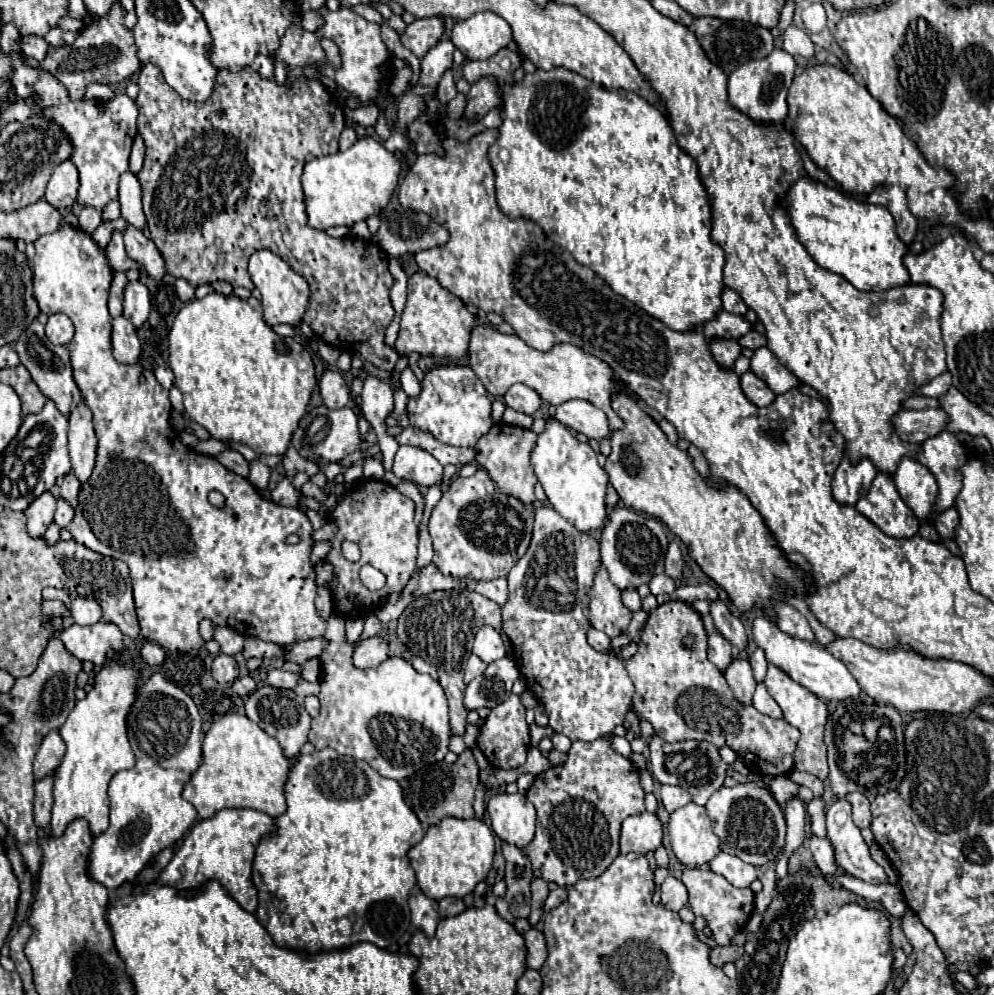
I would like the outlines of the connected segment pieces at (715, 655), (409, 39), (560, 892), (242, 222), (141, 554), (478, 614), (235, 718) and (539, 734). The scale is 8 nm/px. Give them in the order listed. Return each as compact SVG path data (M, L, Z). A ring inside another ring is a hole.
M714 632L708 636L708 660L716 666L720 666L720 670L724 670L734 658L734 646L720 634Z
M438 16L420 18L414 20L410 26L406 26L406 32L400 36L400 42L418 58L422 58L432 46L438 44L442 34L444 34L444 24Z
M558 886L558 888L550 890L550 894L548 894L546 902L544 902L544 912L556 908L560 902L564 902L564 898L566 898L566 888L560 888L560 886Z
M144 64L138 76L138 84L140 84L140 94L136 96L136 106L140 110L138 116L138 136L142 136L144 144L146 144L146 158L144 158L144 166L142 170L136 174L140 186L142 186L142 202L144 202L144 214L148 220L148 230L150 230L150 238L156 244L156 248L160 250L164 264L166 264L166 272L172 274L174 278L184 278L188 280L194 288L202 286L202 284L212 284L216 280L224 280L230 282L234 288L242 286L248 290L254 290L254 284L250 280L248 274L248 258L260 250L260 248L268 248L274 254L282 256L282 260L298 274L302 274L306 278L306 282L310 284L312 296L310 296L310 306L306 312L304 322L322 338L326 340L330 346L338 348L338 350L354 350L358 352L364 360L372 362L376 368L392 372L396 360L398 360L398 352L388 348L384 344L384 332L386 326L392 322L394 318L394 308L390 302L390 286L392 286L392 276L388 272L388 254L384 254L384 250L380 250L378 244L370 242L370 240L356 240L352 236L344 236L344 238L332 238L322 230L310 228L306 224L306 214L304 214L304 194L302 194L302 186L300 186L300 176L302 176L302 168L308 160L320 156L320 154L334 154L338 152L338 138L340 132L346 128L346 118L344 118L344 110L338 106L338 102L328 94L328 90L316 82L316 80L308 80L306 76L298 76L290 86L286 84L276 84L274 78L260 78L260 74L256 74L250 66L234 72L234 70L218 70L216 76L216 90L212 92L212 98L208 98L206 102L188 102L184 98L180 98L180 94L176 94L176 90L172 90L172 86L168 86L168 82L164 82L164 76L160 74L158 66L152 64ZM274 232L282 232L282 242L288 248L288 254L282 254L274 242Z
M62 222L56 232L36 240L34 298L44 314L62 312L74 322L76 334L68 346L74 380L94 414L98 438L96 466L88 482L80 486L68 532L86 548L128 564L140 636L148 642L156 642L164 650L188 652L192 648L202 648L206 642L198 632L198 624L204 618L214 626L230 626L246 638L260 638L280 646L324 636L326 618L314 608L318 584L310 562L314 528L308 516L298 508L280 506L262 498L246 478L232 474L214 458L196 454L180 444L178 434L170 424L172 406L168 390L158 384L150 370L142 370L140 364L128 366L112 358L112 316L108 314L112 278L114 270L108 264L106 252L80 228ZM140 374L146 374L146 382L140 382ZM212 490L222 492L226 498L222 508L208 502ZM290 534L298 534L300 544L290 546L286 542Z
M438 590L426 596L416 598L406 606L402 616L398 618L398 636L414 654L414 650L424 650L424 658L436 664L438 668L438 682L444 688L450 704L450 730L454 736L464 736L466 730L466 710L462 706L464 688L464 662L468 662L472 654L474 632L480 626L494 626L498 632L502 630L500 606L486 596L470 590Z
M226 714L206 732L202 742L202 764L184 786L182 798L196 808L202 820L212 818L224 808L252 808L272 818L280 816L286 810L284 778L294 760L296 758L284 758L280 744L254 722L248 722L246 716Z
M532 724L530 726L530 738L532 738L532 746L538 746L538 742L544 738L544 736L552 736L554 732L552 732L552 728L550 726L546 726L546 728L540 728L540 726L536 726L536 724Z

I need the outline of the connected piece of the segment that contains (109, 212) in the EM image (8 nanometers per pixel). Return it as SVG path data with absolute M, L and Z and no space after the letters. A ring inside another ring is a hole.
M114 198L114 200L104 208L102 216L104 216L104 222L112 222L112 220L118 220L118 218L120 218L120 202L118 202L118 198Z

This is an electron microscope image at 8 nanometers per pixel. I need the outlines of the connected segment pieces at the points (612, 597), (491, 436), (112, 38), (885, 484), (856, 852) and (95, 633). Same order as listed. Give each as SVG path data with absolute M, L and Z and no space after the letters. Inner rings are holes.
M604 566L598 568L590 590L590 624L608 638L616 638L628 630L632 612L620 600L620 588L612 584Z
M494 424L486 436L478 440L474 446L476 450L476 462L488 470L490 478L496 482L500 492L506 496L518 498L522 504L532 504L534 502L534 486L536 486L536 476L532 474L532 468L528 466L528 454L536 442L536 434L532 430L520 428L520 426L510 426L510 424Z
M114 2L104 18L94 18L80 30L72 46L64 46L64 50L50 50L50 54L40 62L40 66L56 74L56 78L60 78L60 82L68 86L68 94L72 94L72 98L82 98L86 84L90 82L114 84L130 78L134 72L140 70L142 62L138 58L132 30L124 26L124 16L126 10L122 8L122 4Z
M886 474L874 478L870 492L856 504L856 510L874 522L884 534L894 538L910 538L920 528L918 518L904 506L894 480Z
M836 800L828 808L826 826L828 826L828 840L834 848L838 866L842 866L848 874L870 884L888 882L886 870L870 858L870 852L860 834L860 828L852 822L848 802Z
M96 622L92 626L78 626L72 624L70 628L66 628L60 634L60 640L64 642L66 650L82 660L82 662L92 662L96 668L104 666L104 662L108 662L108 650L114 648L116 652L124 650L124 642L122 642L122 634L116 626L112 624L104 624L104 622Z

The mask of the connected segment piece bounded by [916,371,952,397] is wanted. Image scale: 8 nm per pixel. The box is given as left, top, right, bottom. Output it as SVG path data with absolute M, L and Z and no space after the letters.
M946 371L936 377L930 383L921 386L917 391L917 396L940 397L952 386L952 375Z

